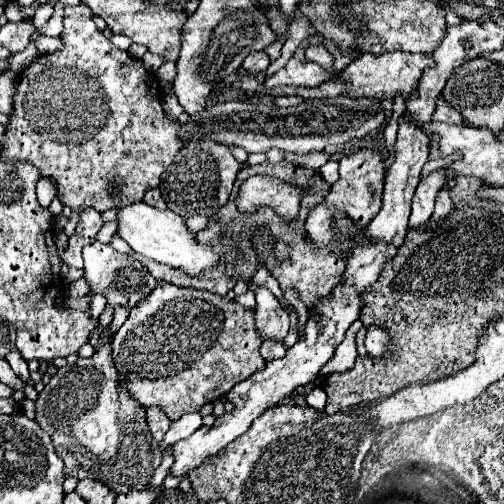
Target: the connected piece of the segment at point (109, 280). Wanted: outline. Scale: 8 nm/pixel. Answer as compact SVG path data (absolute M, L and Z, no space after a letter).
M94 241L92 245L84 247L84 271L86 271L84 279L90 281L92 285L90 293L92 295L102 293L114 309L120 305L136 307L158 285L158 281L150 275L150 271L140 261L136 261L130 255L122 255L114 251L110 245L102 245L100 241Z

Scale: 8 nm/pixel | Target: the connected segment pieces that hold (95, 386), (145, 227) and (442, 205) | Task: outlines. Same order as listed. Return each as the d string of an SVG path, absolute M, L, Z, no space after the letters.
M108 329L100 331L98 347L90 359L78 359L74 369L72 365L60 367L50 383L42 389L36 401L36 421L52 437L58 457L64 461L66 477L74 475L78 479L96 479L116 493L126 493L128 489L144 489L162 461L162 453L158 449L160 445L148 431L146 409L136 403L136 399L132 399L128 389L124 389L120 373L114 367L112 335L108 335Z
M144 201L128 205L128 207L120 207L118 215L118 235L140 255L154 259L158 263L164 263L172 269L180 269L188 275L198 275L204 269L216 267L218 265L218 255L212 251L212 247L202 247L196 243L194 233L190 233L184 225L184 219L180 215L176 215L170 209L156 209L146 205Z
M448 187L440 189L438 191L438 197L436 197L436 209L434 209L434 215L432 215L432 221L440 221L444 219L450 211L452 211L452 199L450 199L450 191Z

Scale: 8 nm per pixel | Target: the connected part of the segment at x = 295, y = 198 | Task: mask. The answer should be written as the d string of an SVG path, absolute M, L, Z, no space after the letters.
M256 175L240 185L236 207L242 215L254 215L258 209L270 207L284 223L290 223L300 211L300 191L276 177Z

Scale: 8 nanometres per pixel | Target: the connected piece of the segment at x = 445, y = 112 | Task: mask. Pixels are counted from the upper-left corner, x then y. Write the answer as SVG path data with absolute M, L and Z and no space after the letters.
M442 97L436 103L438 105L436 105L436 113L432 115L432 121L444 121L444 123L452 123L452 125L460 125L462 123L462 113L452 109L452 107L448 107Z

